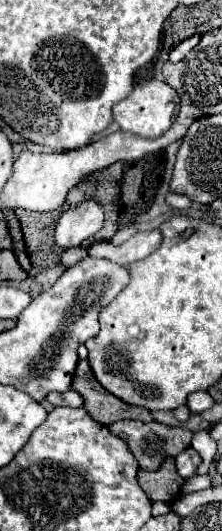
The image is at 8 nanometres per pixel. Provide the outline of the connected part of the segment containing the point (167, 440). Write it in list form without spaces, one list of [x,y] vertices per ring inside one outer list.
[[[116,421],[110,431],[120,435],[142,469],[156,471],[166,457],[174,457],[190,447],[190,431],[186,427],[170,427],[162,423]]]

